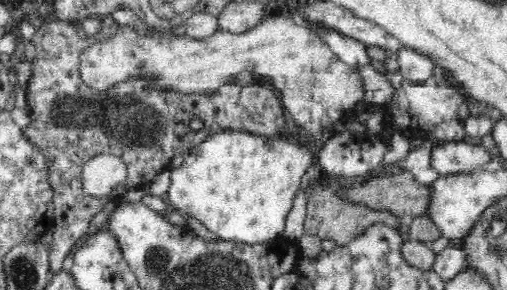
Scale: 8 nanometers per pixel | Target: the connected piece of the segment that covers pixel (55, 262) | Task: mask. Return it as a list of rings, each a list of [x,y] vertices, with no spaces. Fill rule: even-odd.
[[[113,16],[101,17],[101,30],[98,34],[89,36],[81,23],[66,23],[65,21],[49,22],[36,27],[32,42],[37,51],[35,61],[32,63],[31,78],[24,87],[26,110],[29,111],[29,124],[22,128],[25,138],[44,156],[45,170],[49,171],[49,185],[53,191],[53,216],[49,226],[53,231],[53,242],[49,248],[51,272],[55,274],[61,267],[63,260],[73,250],[81,236],[89,235],[89,222],[93,216],[100,212],[109,202],[117,202],[128,190],[145,190],[161,174],[162,170],[170,169],[171,160],[178,154],[186,156],[190,150],[199,144],[207,135],[217,130],[237,129],[258,135],[282,134],[285,118],[283,106],[279,101],[277,92],[261,85],[239,85],[229,82],[217,90],[203,92],[203,94],[184,94],[181,91],[165,89],[156,86],[157,79],[140,76],[133,80],[125,80],[119,84],[111,85],[105,90],[89,87],[80,76],[81,54],[95,43],[109,41],[113,36],[120,34],[120,26],[115,23]],[[199,116],[203,128],[193,131],[189,120]],[[102,154],[111,154],[121,157],[121,162],[127,166],[127,180],[121,182],[112,190],[111,196],[95,198],[85,194],[82,189],[82,164],[90,158]]]

